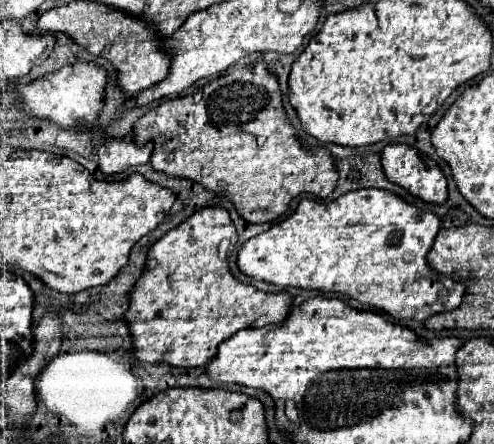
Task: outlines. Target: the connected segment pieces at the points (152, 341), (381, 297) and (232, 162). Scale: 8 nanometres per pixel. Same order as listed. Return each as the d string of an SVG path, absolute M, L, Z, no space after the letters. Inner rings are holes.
M203 207L163 235L149 249L145 271L131 291L131 303L127 311L137 359L149 363L169 363L173 367L201 367L213 361L219 343L233 337L239 329L265 327L287 319L291 311L291 297L287 293L267 295L253 285L235 279L229 269L229 261L219 255L219 245L223 239L227 239L231 247L237 243L237 231L229 211L223 207Z
M357 189L337 197L335 201L301 199L293 215L289 215L285 221L279 221L269 231L249 239L241 247L237 255L237 267L241 273L267 283L343 293L369 307L381 309L395 319L425 321L435 313L459 307L465 295L463 283L433 271L427 263L427 253L433 247L439 229L439 215L421 213L415 205L385 189Z
M253 53L237 61L227 69L225 75L203 85L201 93L203 97L199 103L195 103L193 95L163 101L135 123L135 143L145 145L147 141L153 141L155 145L151 155L151 165L155 171L191 179L215 193L229 197L239 215L249 223L273 223L275 219L283 217L291 201L301 193L327 197L337 187L339 173L335 169L331 151L325 147L303 147L299 143L281 101L279 79L267 67L261 53Z

